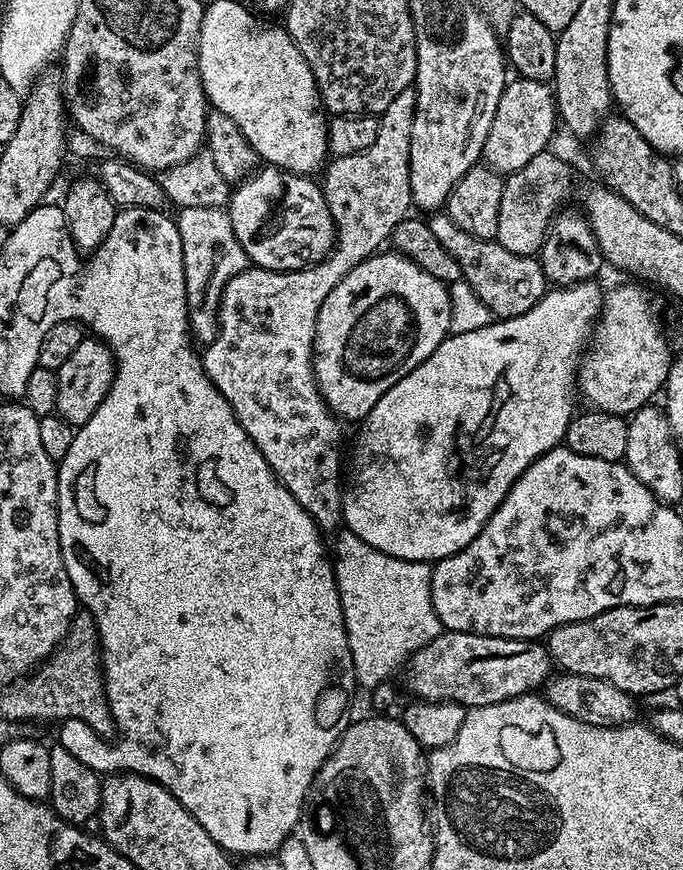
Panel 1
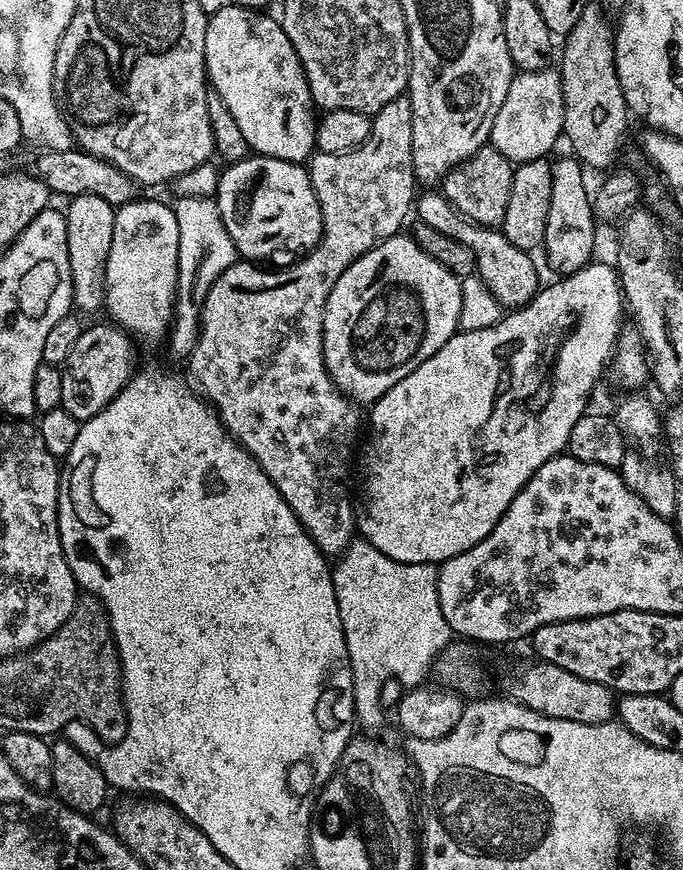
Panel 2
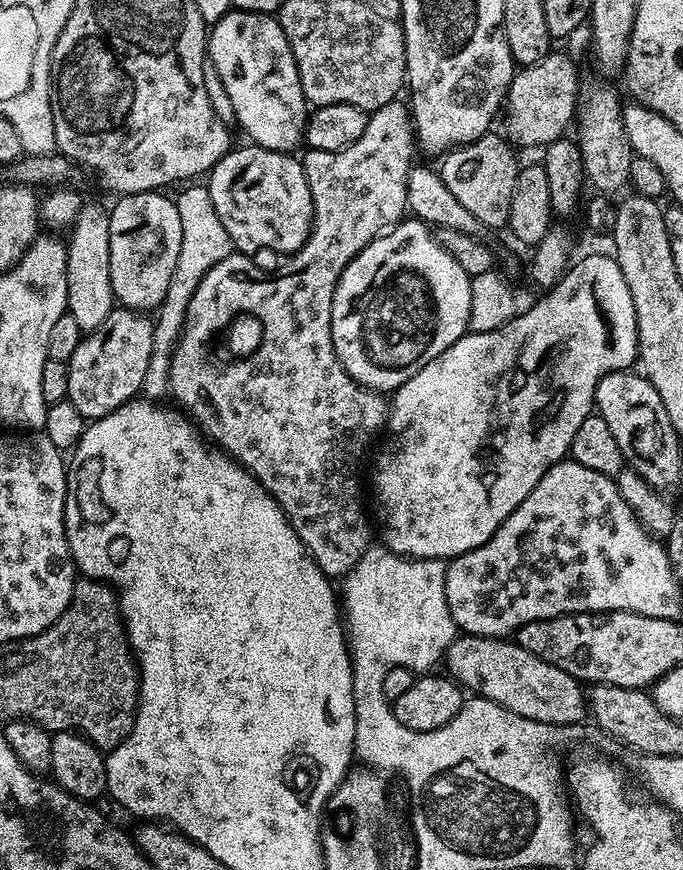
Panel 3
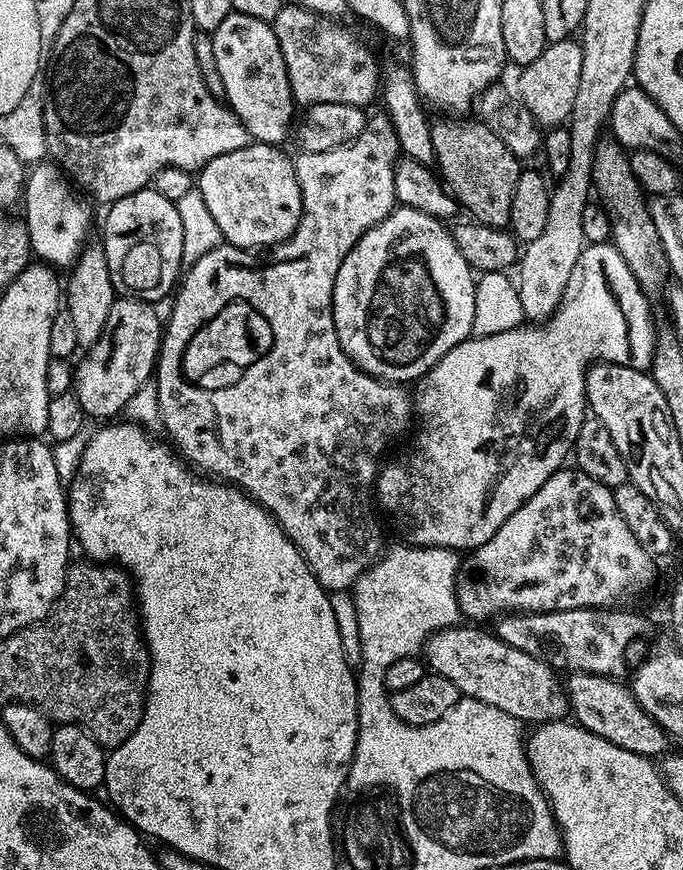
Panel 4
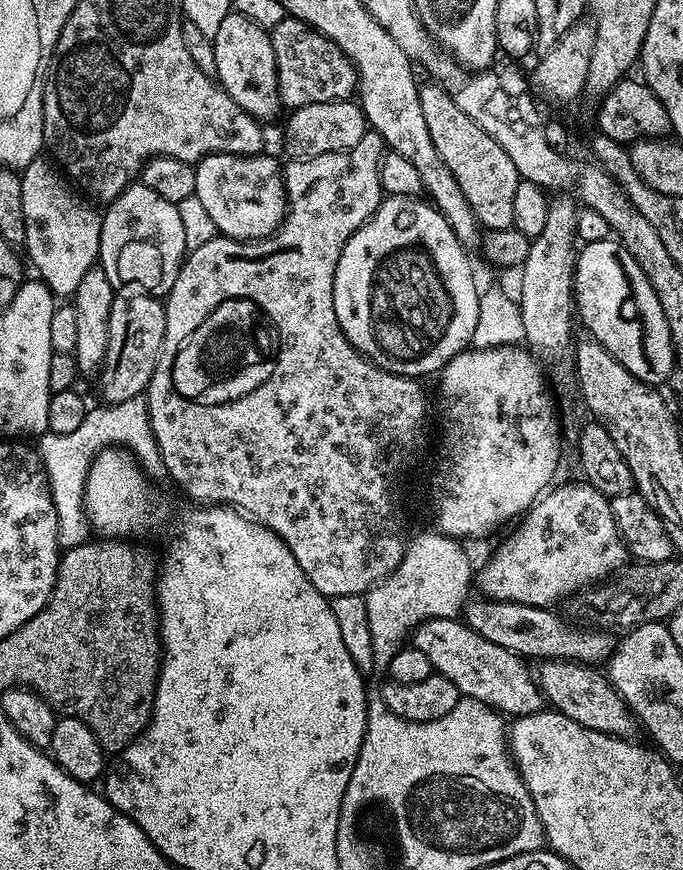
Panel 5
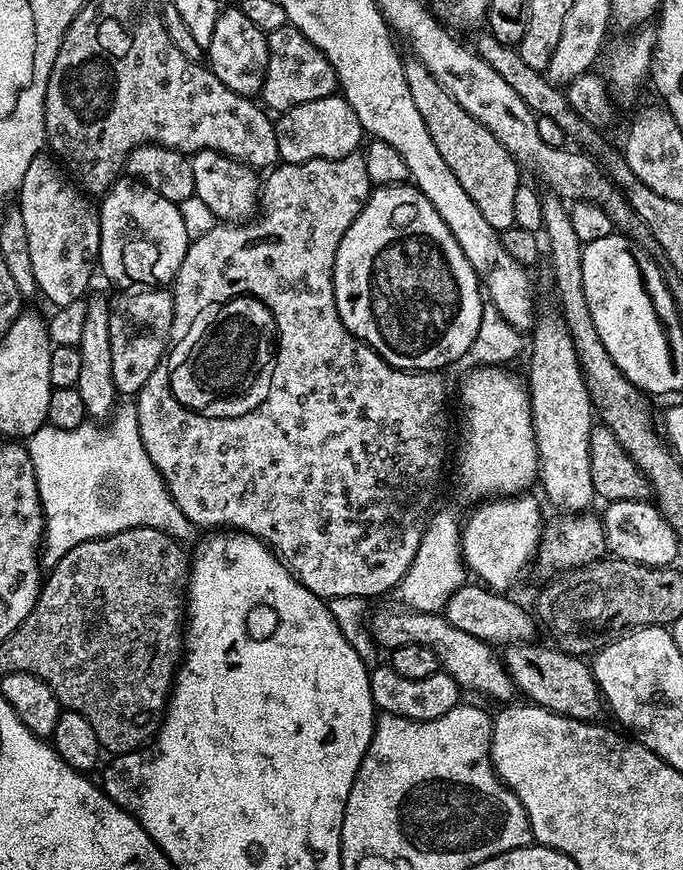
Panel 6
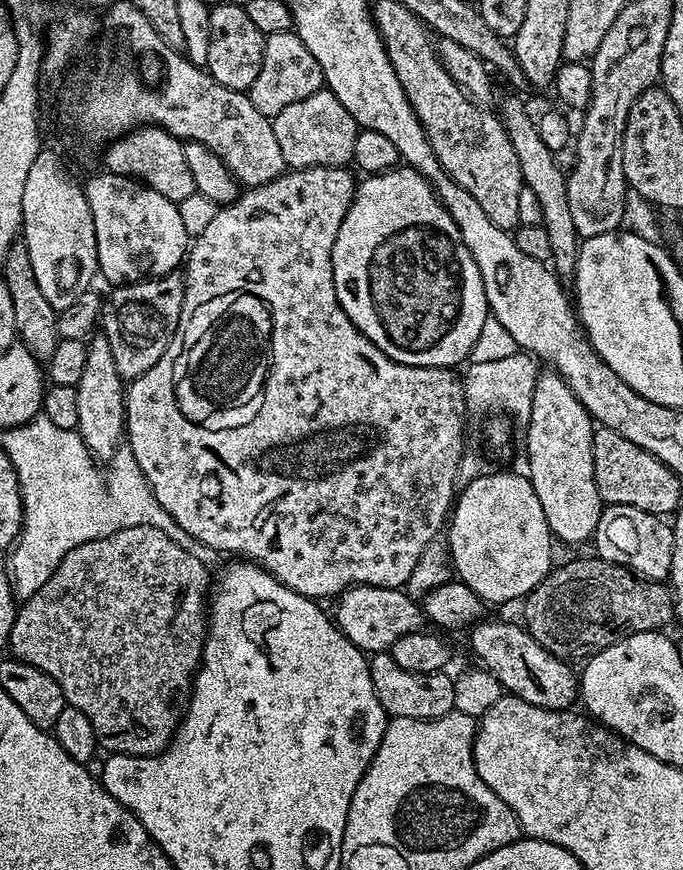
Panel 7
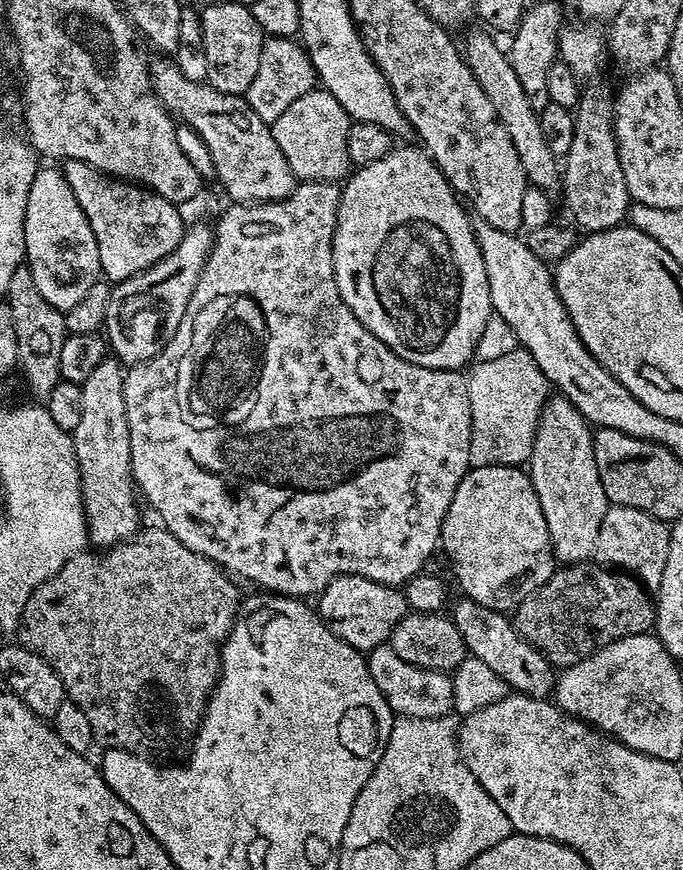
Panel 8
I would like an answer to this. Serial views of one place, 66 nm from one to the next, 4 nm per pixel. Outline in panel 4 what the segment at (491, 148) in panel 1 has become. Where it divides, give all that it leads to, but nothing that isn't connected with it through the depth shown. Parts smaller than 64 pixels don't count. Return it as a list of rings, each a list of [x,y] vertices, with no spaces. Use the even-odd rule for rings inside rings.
[[[576,38],[554,40],[546,50],[534,58],[534,62],[523,65],[520,72],[520,93],[518,99],[526,106],[537,125],[545,129],[563,125],[572,113],[574,94],[578,94],[578,78],[582,78],[582,50]]]

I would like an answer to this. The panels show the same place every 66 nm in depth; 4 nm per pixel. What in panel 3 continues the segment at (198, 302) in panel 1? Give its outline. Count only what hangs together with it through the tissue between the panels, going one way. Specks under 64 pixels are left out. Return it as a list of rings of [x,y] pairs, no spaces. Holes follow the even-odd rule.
[[[192,182],[180,190],[180,193],[175,193],[174,199],[178,206],[178,218],[182,222],[182,250],[178,250],[178,262],[174,266],[166,298],[160,303],[154,316],[150,362],[146,365],[146,378],[142,389],[143,395],[153,402],[163,401],[163,396],[169,395],[172,355],[184,332],[186,310],[190,306],[190,298],[194,298],[194,290],[198,290],[198,282],[202,282],[210,266],[222,262],[222,258],[233,255],[234,252],[230,234],[226,234],[226,226],[222,226],[222,218],[218,218],[218,210],[214,210],[214,202],[207,187],[203,183]]]

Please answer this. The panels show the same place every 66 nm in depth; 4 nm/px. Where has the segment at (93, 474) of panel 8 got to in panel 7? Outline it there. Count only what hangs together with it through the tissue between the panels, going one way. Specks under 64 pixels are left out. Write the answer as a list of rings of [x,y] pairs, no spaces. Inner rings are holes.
[[[103,334],[91,337],[86,354],[86,366],[82,369],[82,378],[77,382],[75,389],[78,394],[78,431],[84,445],[97,461],[111,461],[126,436],[126,382],[118,374],[114,350],[110,350],[110,342]]]

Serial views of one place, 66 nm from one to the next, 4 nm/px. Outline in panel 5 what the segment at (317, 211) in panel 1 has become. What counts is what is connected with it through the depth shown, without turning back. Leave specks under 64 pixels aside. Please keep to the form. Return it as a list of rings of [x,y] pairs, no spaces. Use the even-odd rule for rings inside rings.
[[[215,152],[195,165],[196,197],[210,213],[217,233],[232,240],[263,240],[272,235],[288,213],[281,161],[269,154],[231,156]]]

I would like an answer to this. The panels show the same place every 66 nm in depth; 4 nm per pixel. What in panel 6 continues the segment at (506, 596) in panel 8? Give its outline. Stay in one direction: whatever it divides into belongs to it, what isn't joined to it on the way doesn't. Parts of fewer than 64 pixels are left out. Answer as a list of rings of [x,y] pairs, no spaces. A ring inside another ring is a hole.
[[[504,494],[499,498],[488,498],[480,504],[465,519],[460,533],[460,549],[464,552],[464,563],[467,571],[472,572],[477,581],[485,588],[491,588],[494,592],[507,593],[520,580],[520,575],[528,568],[528,563],[533,563],[536,547],[540,544],[540,504],[532,494]]]

